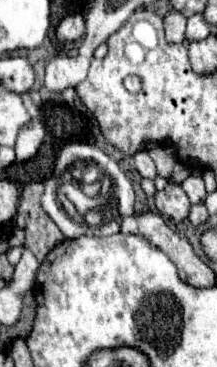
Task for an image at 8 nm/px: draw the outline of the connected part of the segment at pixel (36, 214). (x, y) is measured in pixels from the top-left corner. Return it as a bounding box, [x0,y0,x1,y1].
[16,182,64,262]

